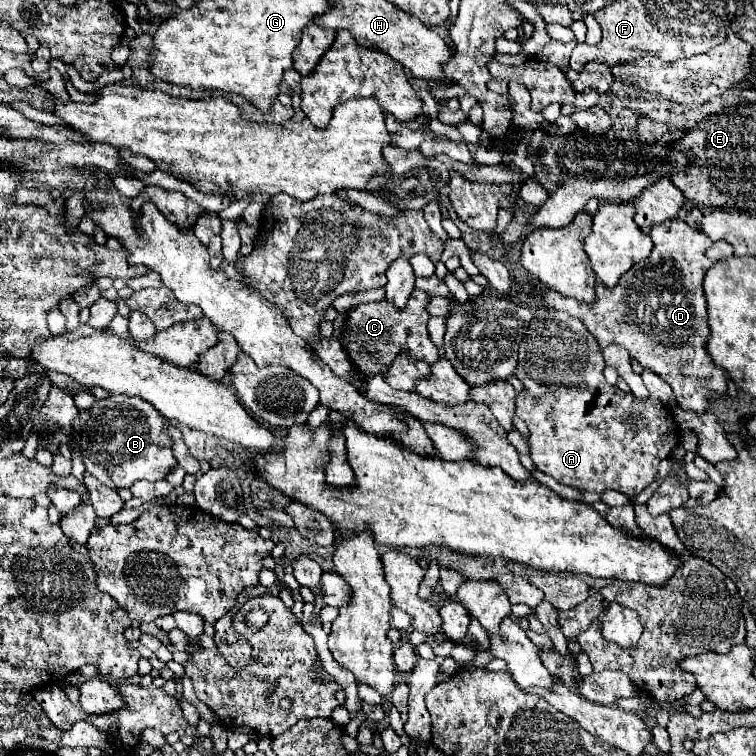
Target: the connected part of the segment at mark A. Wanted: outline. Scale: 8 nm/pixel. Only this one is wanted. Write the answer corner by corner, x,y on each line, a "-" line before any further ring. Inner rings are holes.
539,310
519,346
515,376
523,382
525,390
517,396
515,412
531,430
529,446
537,470
585,492
603,494
605,490
617,490
635,496
653,482
659,462
669,458
679,446
679,434
673,416
661,402
639,400
631,392
609,386
603,378
603,368
605,362
599,344
577,318
565,312

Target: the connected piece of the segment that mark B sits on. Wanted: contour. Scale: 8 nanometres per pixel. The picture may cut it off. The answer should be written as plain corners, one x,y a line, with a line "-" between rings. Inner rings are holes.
109,394
91,406
91,420
81,436
79,444
87,458
103,466
117,488
131,488
137,480
165,480
177,466
171,450
171,440
163,426
169,424
149,402
139,396

